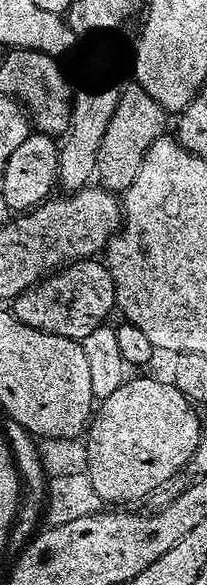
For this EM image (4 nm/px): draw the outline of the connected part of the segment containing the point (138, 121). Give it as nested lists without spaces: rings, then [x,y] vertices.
[[[137,82],[128,83],[117,102],[117,110],[109,122],[109,130],[105,130],[105,138],[101,138],[101,150],[97,150],[97,180],[108,192],[122,194],[137,178],[137,170],[141,170],[141,162],[153,146],[155,139],[164,135],[169,119],[168,113]]]

